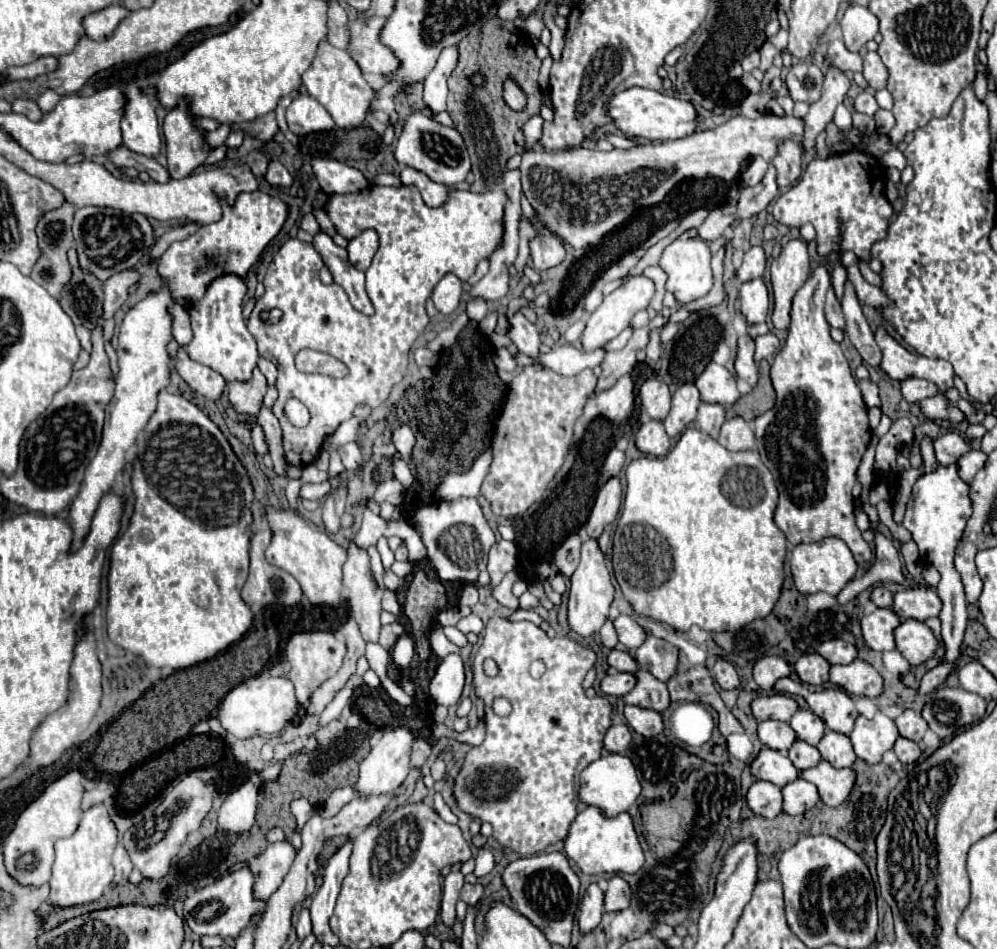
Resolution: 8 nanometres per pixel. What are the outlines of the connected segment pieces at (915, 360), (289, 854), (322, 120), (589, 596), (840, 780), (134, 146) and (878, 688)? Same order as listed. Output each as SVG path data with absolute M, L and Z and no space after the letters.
M877 327L875 341L883 351L881 369L895 381L905 381L909 377L919 377L937 383L939 393L953 387L953 367L943 359L929 359L923 355L913 355L901 343L897 343L883 327Z
M289 839L277 841L265 849L257 867L257 881L255 881L255 895L263 901L271 897L271 893L279 887L283 877L287 875L291 863L295 861L297 849Z
M299 95L287 107L287 125L291 133L307 135L317 131L329 131L335 127L335 121L327 113L327 109L311 95Z
M587 537L583 541L581 547L581 563L577 567L577 571L571 577L571 591L569 591L569 625L573 631L577 631L581 637L589 637L593 633L597 633L607 615L609 615L609 605L613 601L615 595L615 587L611 583L611 575L607 571L607 563L605 563L605 553L599 547L599 541L593 537Z
M821 761L817 767L801 771L801 777L817 785L821 801L829 807L841 805L855 785L855 771L851 767L835 769L829 761Z
M125 83L125 97L125 117L121 121L123 145L139 155L157 157L161 149L161 137L151 99L141 93L137 83Z
M855 659L849 665L833 665L829 681L851 695L865 695L869 699L879 697L883 691L883 677L863 659Z

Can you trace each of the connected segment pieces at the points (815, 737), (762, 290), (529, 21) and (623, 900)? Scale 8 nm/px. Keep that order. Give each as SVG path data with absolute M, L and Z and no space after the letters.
M799 709L791 717L789 725L797 733L797 739L801 739L801 741L805 741L809 745L817 745L825 735L823 721L819 721L819 717L815 717L815 713L811 713L809 709Z
M763 279L747 281L739 289L741 311L749 323L763 323L769 313L769 291Z
M529 15L527 19L525 19L525 29L527 29L527 33L531 33L531 35L535 35L535 37L539 37L541 35L541 31L543 31L543 19L539 17L539 15Z
M619 875L609 879L609 887L605 891L605 911L621 911L631 903L631 887Z

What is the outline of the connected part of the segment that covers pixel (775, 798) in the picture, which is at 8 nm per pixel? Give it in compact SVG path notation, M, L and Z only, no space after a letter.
M757 781L747 793L747 805L765 819L775 819L783 813L783 793L781 787L769 781Z

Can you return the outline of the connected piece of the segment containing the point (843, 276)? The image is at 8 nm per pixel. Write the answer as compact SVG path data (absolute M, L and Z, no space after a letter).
M837 261L837 265L833 267L833 291L835 291L839 301L843 297L843 285L845 285L845 281L847 281L847 271L843 269L841 261Z

